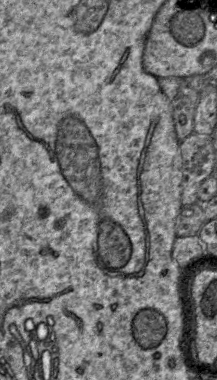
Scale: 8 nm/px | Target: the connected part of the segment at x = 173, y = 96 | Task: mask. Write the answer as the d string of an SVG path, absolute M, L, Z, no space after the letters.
M157 78L163 93L168 97L178 140L181 142L193 133L193 122L199 93L189 86L185 78Z

